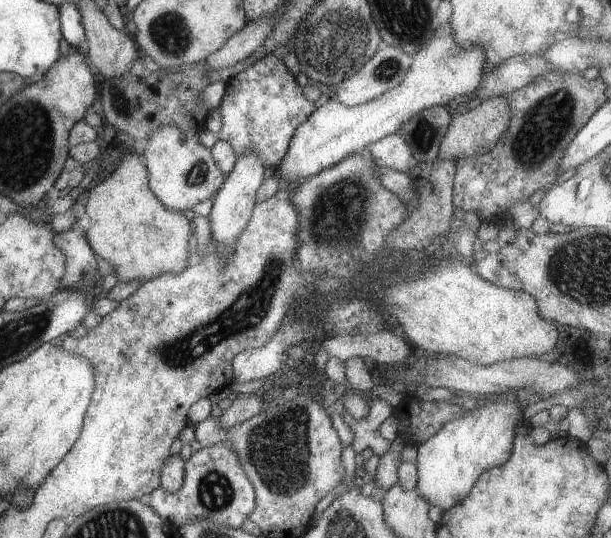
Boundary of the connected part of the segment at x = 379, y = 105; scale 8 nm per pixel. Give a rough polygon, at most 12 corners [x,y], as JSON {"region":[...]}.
{"region":[[448,21],[395,87],[344,106],[327,93],[273,171],[303,181],[465,98],[483,56]]}

